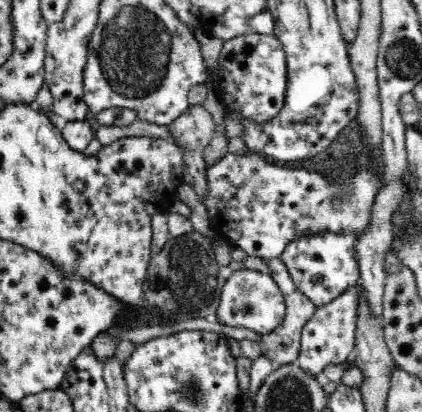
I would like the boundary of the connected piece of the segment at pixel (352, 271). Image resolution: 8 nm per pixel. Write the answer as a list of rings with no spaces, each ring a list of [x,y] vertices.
[[[328,234],[301,236],[294,239],[280,255],[292,280],[318,308],[343,294],[347,287],[356,285],[360,279],[358,259],[355,256],[355,236],[351,234]]]

